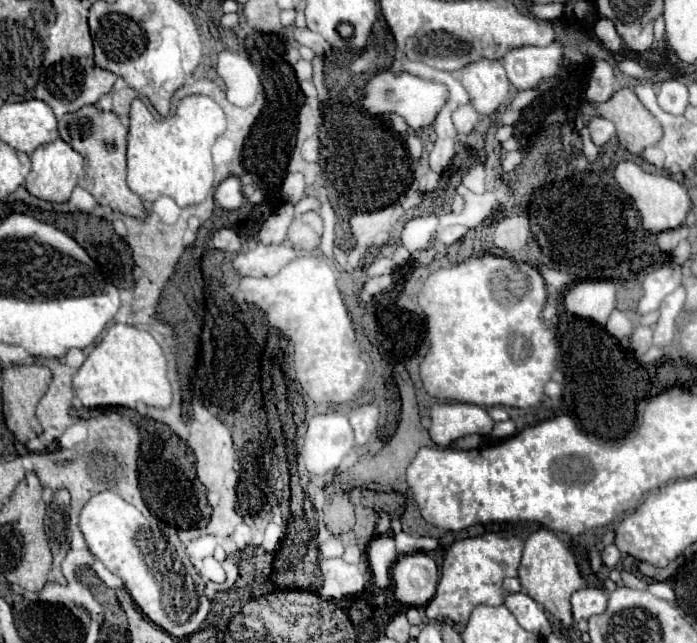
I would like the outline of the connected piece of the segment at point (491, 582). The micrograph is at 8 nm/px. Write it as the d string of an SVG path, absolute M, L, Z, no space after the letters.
M485 533L477 538L467 538L455 542L447 548L445 562L441 566L441 580L433 600L425 606L425 614L431 620L451 618L455 624L467 624L469 614L479 604L499 606L503 604L503 578L517 576L517 566L521 560L523 539L517 536L502 537L497 533Z

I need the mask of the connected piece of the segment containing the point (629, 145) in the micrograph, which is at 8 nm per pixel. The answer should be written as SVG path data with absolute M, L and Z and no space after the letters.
M631 88L617 90L611 100L593 106L599 116L615 122L617 138L633 154L641 154L645 148L657 144L663 136L663 128L657 118L639 102Z

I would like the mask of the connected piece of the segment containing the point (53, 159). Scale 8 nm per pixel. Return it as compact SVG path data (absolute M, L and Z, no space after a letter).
M57 138L49 144L39 146L31 154L31 162L33 162L33 168L31 168L31 172L27 176L27 184L25 184L29 194L33 194L41 200L47 200L47 202L67 202L83 172L83 156L79 152L75 152L67 142Z

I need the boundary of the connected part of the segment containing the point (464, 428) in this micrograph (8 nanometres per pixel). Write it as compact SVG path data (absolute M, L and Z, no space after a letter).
M461 402L435 404L431 408L431 420L433 424L429 434L439 446L447 446L449 442L467 434L487 436L495 424L485 408Z

